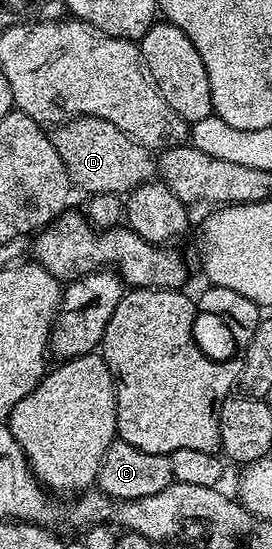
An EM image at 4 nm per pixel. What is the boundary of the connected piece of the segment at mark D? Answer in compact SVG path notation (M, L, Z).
M79 115L68 121L70 123L51 131L51 138L55 153L63 157L63 165L74 188L82 187L89 195L124 196L158 174L154 152L111 125L111 121L90 115Z

